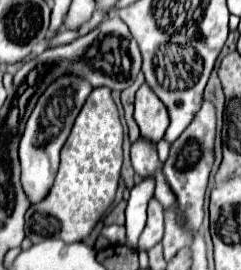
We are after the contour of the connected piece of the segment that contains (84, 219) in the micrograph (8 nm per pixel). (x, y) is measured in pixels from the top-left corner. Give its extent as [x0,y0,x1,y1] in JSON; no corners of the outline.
[26,88,124,244]

